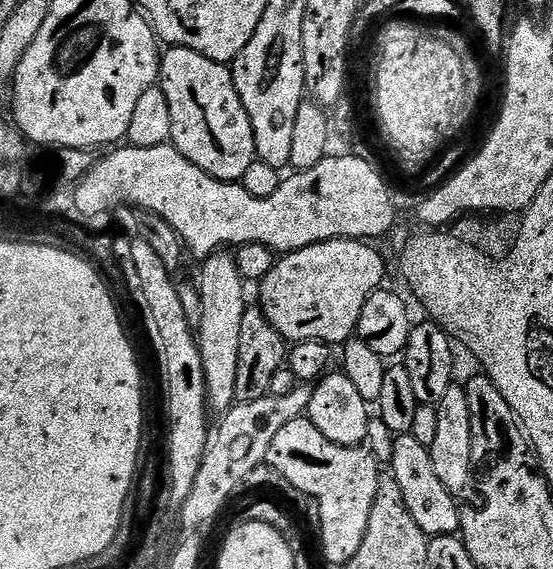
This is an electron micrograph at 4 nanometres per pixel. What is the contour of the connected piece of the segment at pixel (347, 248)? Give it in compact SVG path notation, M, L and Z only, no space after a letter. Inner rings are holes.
M330 239L324 243L309 245L300 251L286 252L286 254L276 262L274 269L258 284L259 299L257 299L257 303L258 306L263 308L263 315L273 325L273 329L277 329L277 333L281 333L281 337L290 341L292 344L316 339L317 341L325 341L332 345L342 345L356 334L359 326L359 318L361 317L361 309L365 309L365 301L369 301L369 297L374 291L380 290L380 288L384 286L383 278L385 278L386 275L387 263L383 260L382 253L375 248L375 245L362 239Z

